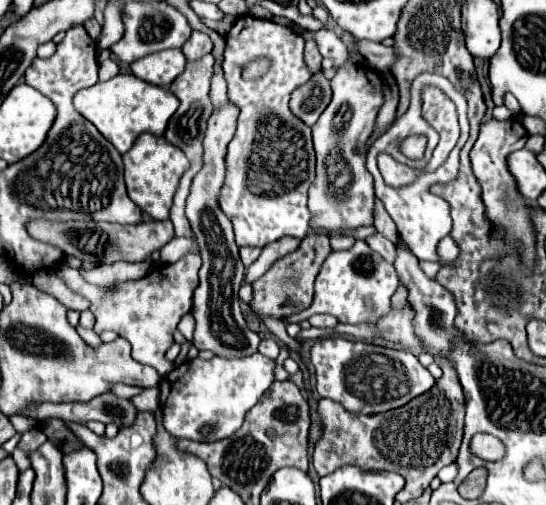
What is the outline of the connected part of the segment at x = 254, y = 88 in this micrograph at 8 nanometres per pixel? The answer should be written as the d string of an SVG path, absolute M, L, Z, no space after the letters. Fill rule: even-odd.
M243 16L237 18L235 26L227 34L227 48L225 48L225 80L229 84L229 98L231 102L241 108L237 132L227 148L227 174L223 182L223 190L219 194L219 208L233 224L235 242L237 246L257 246L263 248L283 236L303 238L309 232L309 208L307 208L307 188L315 180L315 152L311 142L311 128L295 118L289 110L289 96L291 92L305 84L311 74L303 62L303 48L305 40L301 34L291 30L289 26L275 24L271 20ZM269 58L271 66L259 80L243 80L242 72L252 59Z

